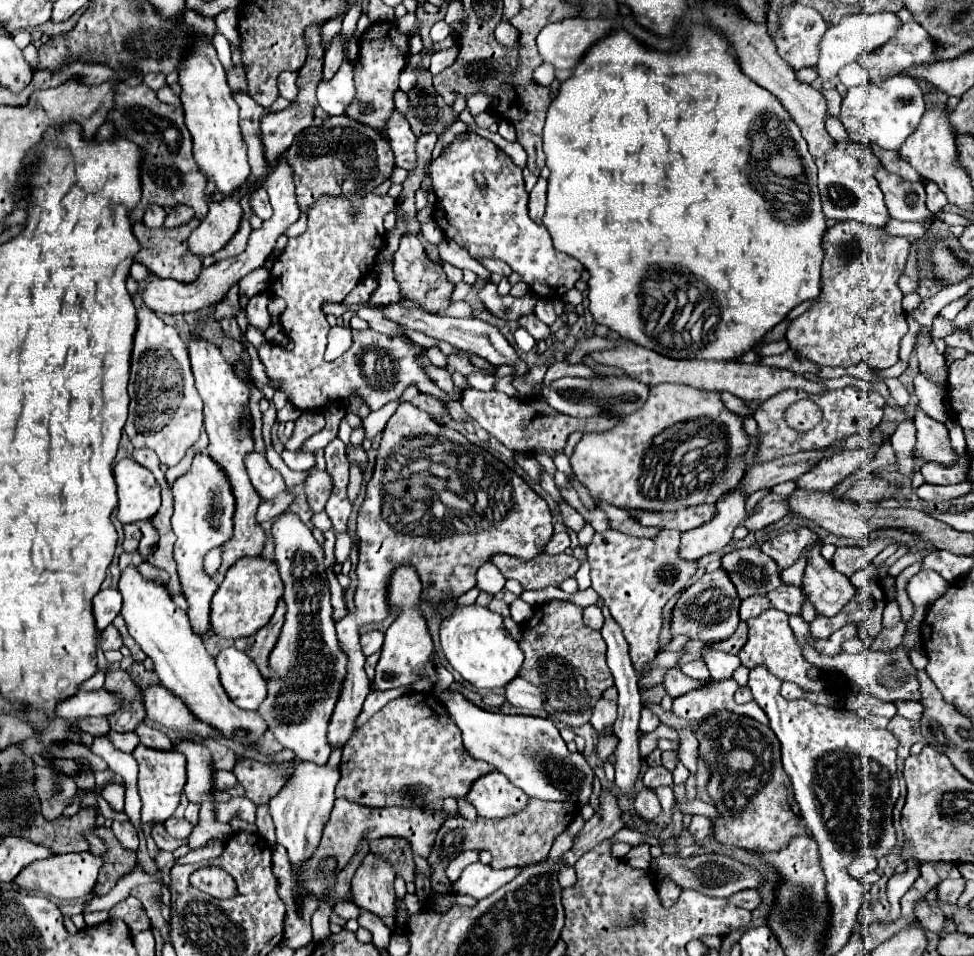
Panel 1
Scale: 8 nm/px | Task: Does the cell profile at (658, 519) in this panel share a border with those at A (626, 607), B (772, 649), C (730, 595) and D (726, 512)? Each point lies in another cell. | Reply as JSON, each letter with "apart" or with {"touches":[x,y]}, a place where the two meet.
{"A":{"touches":[672,529]},"B":"apart","C":"apart","D":{"touches":[703,524]}}

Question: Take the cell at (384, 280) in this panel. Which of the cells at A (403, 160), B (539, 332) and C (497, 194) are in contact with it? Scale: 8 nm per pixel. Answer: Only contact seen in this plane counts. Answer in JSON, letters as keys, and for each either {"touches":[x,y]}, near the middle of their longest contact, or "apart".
{"A":"apart","B":"apart","C":"apart"}

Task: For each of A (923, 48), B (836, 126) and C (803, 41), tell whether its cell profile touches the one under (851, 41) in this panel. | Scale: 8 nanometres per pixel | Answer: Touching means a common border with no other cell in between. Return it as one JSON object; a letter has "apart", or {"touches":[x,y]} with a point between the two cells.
{"A":{"touches":[882,44]},"B":"apart","C":{"touches":[818,44]}}

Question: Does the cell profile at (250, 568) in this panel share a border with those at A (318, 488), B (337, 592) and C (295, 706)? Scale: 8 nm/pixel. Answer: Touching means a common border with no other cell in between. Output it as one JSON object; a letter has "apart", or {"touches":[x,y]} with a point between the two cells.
{"A":"apart","B":"apart","C":{"touches":[280,577]}}

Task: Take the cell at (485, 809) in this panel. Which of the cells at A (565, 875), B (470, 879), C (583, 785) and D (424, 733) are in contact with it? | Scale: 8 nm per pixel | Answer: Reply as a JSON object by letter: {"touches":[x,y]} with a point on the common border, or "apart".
{"A":"apart","B":"apart","C":{"touches":[513,783]},"D":{"touches":[476,780]}}

